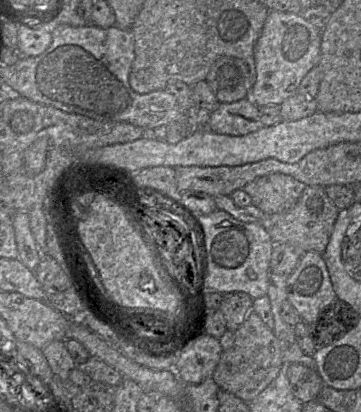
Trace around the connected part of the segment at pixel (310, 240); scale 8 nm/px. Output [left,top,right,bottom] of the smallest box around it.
[267,186,339,254]

